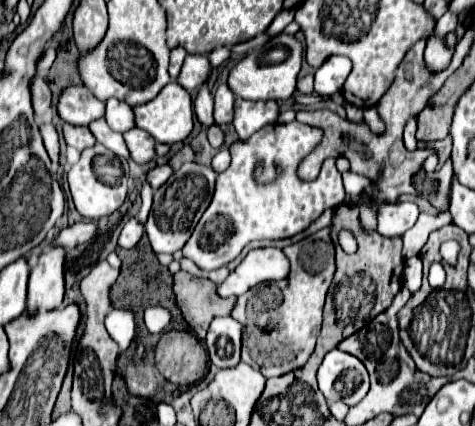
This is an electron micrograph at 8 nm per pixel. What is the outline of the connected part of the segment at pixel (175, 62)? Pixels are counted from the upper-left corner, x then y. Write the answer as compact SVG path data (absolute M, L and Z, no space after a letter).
M173 48L171 50L171 66L169 66L171 80L177 80L177 74L181 72L181 66L183 66L185 56L187 56L187 52L183 48Z

